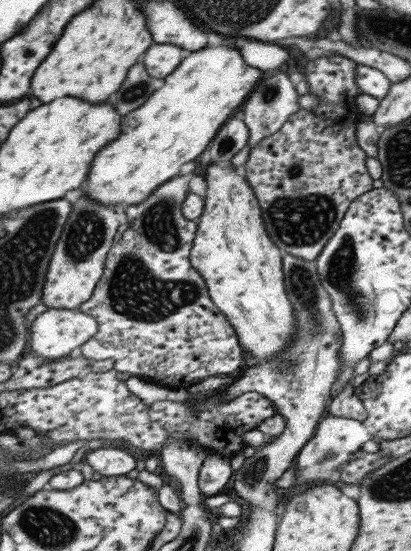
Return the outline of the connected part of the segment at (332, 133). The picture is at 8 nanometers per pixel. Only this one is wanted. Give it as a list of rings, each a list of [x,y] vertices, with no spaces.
[[[337,53],[307,62],[308,94],[318,99],[319,103],[310,109],[302,104],[287,117],[279,130],[259,140],[249,149],[244,164],[244,178],[255,194],[267,236],[281,252],[303,260],[314,261],[317,258],[325,242],[337,230],[347,207],[355,198],[372,188],[372,179],[365,167],[366,155],[355,140],[355,125],[361,115],[355,105],[355,98],[362,94],[355,85],[355,72],[356,63]]]

